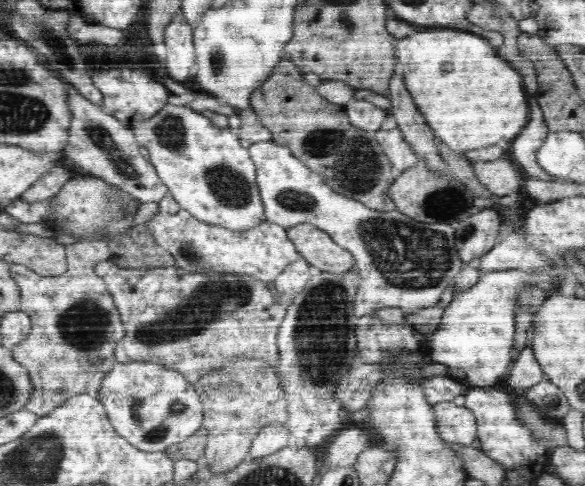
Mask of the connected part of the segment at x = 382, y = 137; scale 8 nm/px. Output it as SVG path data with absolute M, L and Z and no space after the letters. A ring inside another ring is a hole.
M397 126L394 128L381 128L376 133L377 142L381 149L390 158L393 166L394 177L397 178L405 170L409 170L420 160L415 155L414 147L406 141L403 133Z

